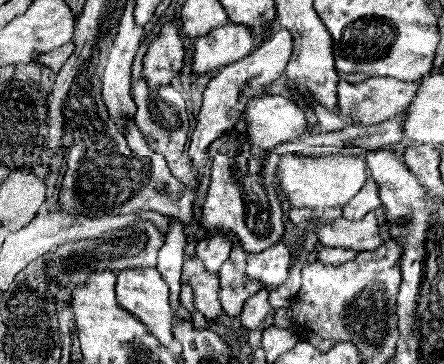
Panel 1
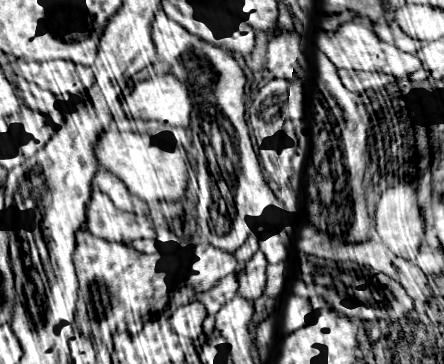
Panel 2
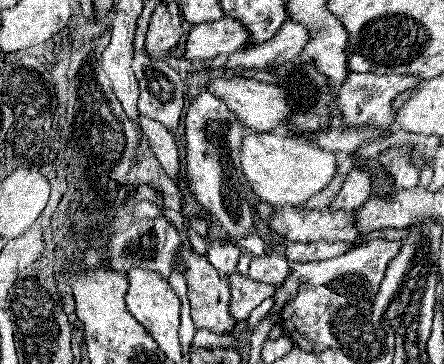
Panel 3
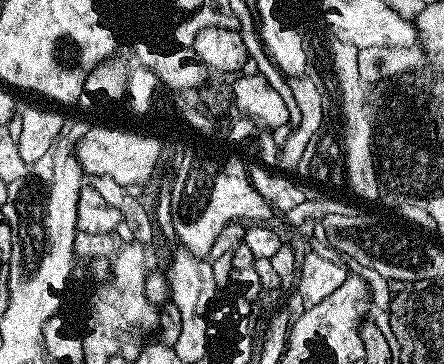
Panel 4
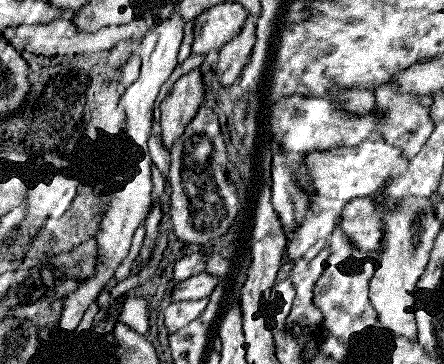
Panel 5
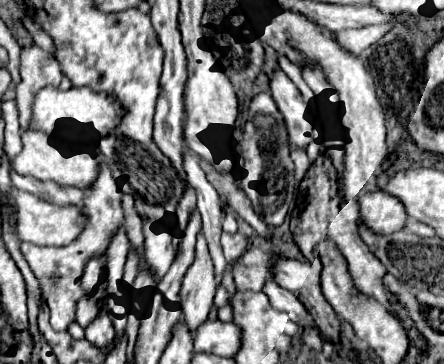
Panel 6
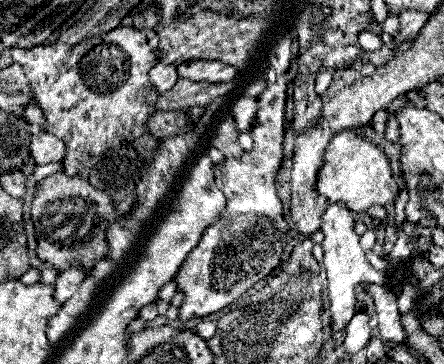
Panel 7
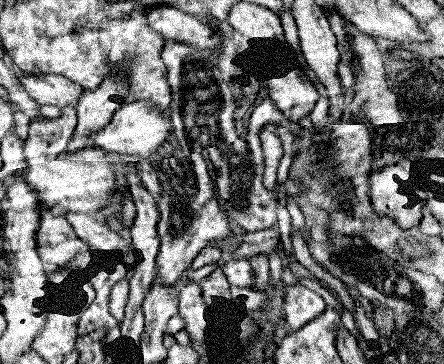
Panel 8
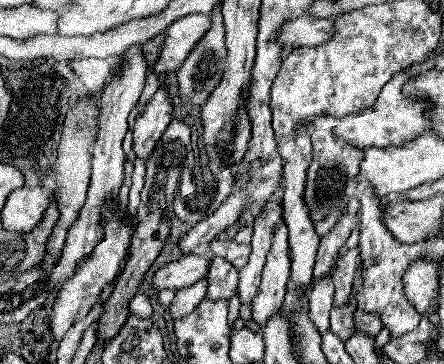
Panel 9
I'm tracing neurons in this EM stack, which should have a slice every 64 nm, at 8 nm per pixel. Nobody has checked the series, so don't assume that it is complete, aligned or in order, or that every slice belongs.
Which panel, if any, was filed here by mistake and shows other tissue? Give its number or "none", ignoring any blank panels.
7

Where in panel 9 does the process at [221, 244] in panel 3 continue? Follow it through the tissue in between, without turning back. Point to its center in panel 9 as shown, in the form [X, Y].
[188, 270]

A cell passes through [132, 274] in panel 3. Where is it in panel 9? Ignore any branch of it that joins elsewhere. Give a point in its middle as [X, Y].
[141, 307]

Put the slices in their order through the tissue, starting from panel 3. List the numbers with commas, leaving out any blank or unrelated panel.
3, 1, 2, 4, 8, 5, 9, 6

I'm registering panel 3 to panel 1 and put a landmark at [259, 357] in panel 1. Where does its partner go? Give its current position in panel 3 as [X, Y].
[258, 363]

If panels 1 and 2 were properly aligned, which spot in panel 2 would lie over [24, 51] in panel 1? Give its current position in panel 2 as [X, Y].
[393, 75]

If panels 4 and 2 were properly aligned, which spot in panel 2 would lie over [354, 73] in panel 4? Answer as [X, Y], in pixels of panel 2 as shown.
[337, 83]

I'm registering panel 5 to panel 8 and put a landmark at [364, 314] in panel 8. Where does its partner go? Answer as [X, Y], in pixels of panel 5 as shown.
[76, 314]

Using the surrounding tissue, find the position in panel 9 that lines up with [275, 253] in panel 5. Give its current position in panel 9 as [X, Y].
[310, 245]

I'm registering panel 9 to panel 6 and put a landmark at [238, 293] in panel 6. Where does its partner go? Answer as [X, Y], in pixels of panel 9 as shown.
[228, 298]

